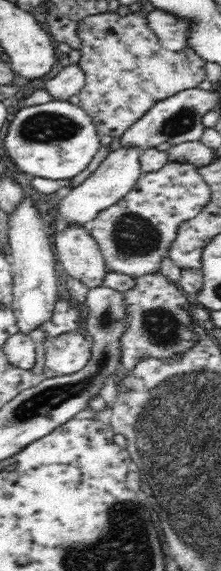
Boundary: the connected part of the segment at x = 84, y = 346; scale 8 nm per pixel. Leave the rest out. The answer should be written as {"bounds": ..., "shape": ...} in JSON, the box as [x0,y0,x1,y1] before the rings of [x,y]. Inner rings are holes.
{"bounds":[43,331,93,376],"shape":[[[81,331],[63,332],[43,342],[46,367],[66,376],[81,371],[91,359],[93,342]]]}

